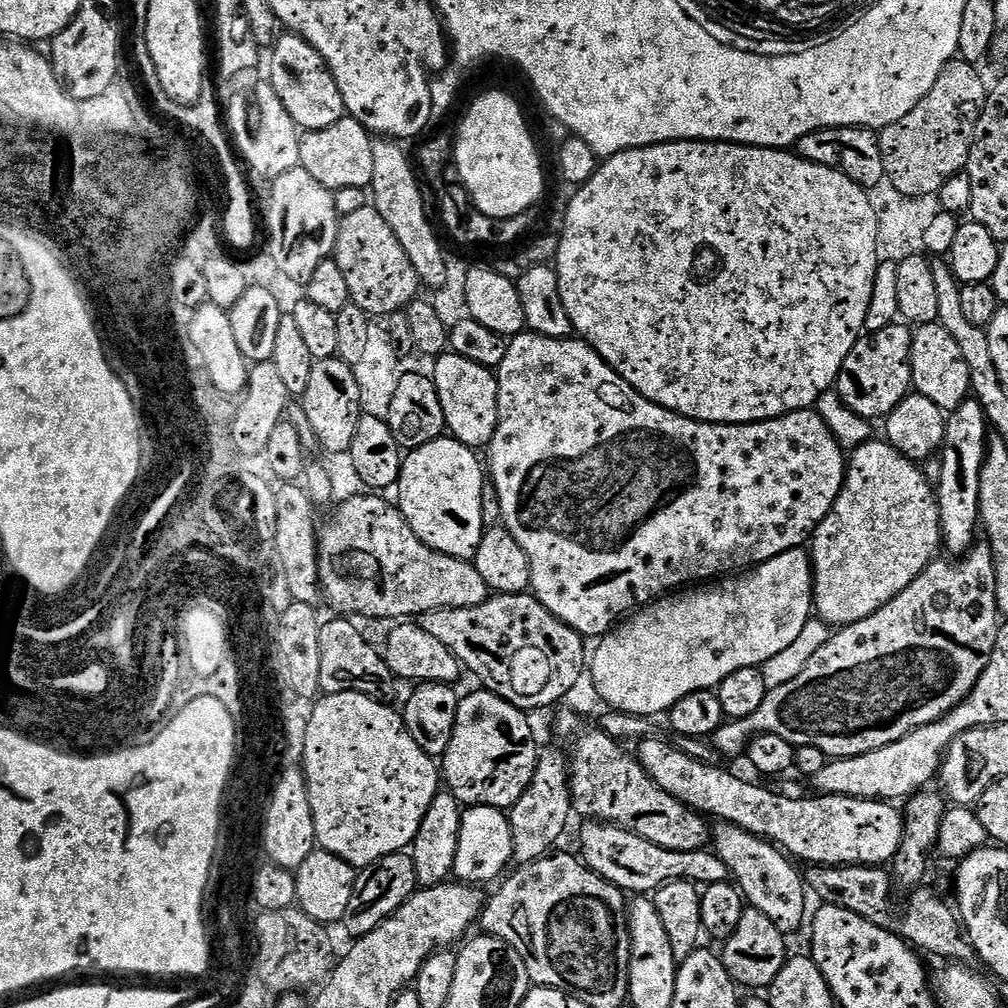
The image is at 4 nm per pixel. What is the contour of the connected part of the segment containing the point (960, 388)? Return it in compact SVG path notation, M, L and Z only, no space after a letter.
M933 322L919 325L912 334L912 387L919 395L930 398L938 407L951 410L969 399L972 376L969 363L958 342L951 337L950 328Z

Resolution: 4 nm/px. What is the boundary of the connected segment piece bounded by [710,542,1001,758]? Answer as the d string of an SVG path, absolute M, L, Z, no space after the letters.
M984 542L973 543L972 547L959 557L960 564L951 564L948 560L940 559L933 559L932 563L927 564L922 570L922 574L918 574L918 578L914 578L914 582L910 582L910 586L906 586L906 590L902 590L902 594L898 594L893 600L886 602L886 606L882 606L877 612L870 614L870 618L841 627L837 631L840 632L837 636L830 637L805 662L804 669L797 676L790 677L785 684L780 684L777 688L769 687L767 694L762 698L762 706L758 706L758 710L754 710L754 714L750 714L747 720L728 720L721 724L720 729L713 732L710 737L715 751L719 755L721 752L724 756L736 756L740 751L743 753L749 747L750 737L753 734L768 733L778 735L795 746L811 745L828 758L857 756L866 754L870 750L878 750L882 746L890 746L890 742L898 742L898 738L910 734L910 730L918 730L918 726L926 726L930 722L940 720L951 708L957 708L975 686L976 677L982 674L982 670L986 670L986 666L990 662L990 654L994 650L996 639L1000 633L1001 621L998 619L996 610L996 575L994 574L992 551Z

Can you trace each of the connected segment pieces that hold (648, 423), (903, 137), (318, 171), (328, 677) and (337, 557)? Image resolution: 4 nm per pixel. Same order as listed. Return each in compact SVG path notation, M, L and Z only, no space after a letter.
M531 330L511 337L508 340L506 358L502 358L500 367L495 369L500 421L492 443L486 448L490 484L491 487L492 484L496 487L496 500L500 503L500 516L504 519L501 520L503 527L522 546L530 562L531 591L559 620L569 624L581 636L599 638L625 614L647 606L673 590L680 590L697 582L712 582L717 578L751 569L755 565L765 564L770 558L791 548L799 548L816 525L826 518L829 510L828 496L832 496L832 492L824 492L824 480L828 480L832 488L836 488L836 480L844 480L844 475L840 473L840 464L846 460L846 452L843 447L836 452L841 445L839 441L832 444L834 440L828 440L833 432L831 429L824 432L827 423L825 421L820 424L823 417L816 410L791 412L773 420L759 420L756 424L703 424L701 420L679 416L676 412L650 402L643 394L619 379L607 380L600 373L600 368L602 369L600 357L585 340L555 340L549 336L538 336Z
M953 58L938 74L934 86L930 86L930 94L926 94L906 118L879 129L887 183L893 184L902 194L936 196L948 179L967 169L972 132L990 91L975 70L964 59Z
M351 118L334 122L334 126L317 132L305 131L300 137L299 167L304 168L314 182L322 182L322 186L332 189L333 193L344 187L367 189L374 178L373 141L368 129Z
M348 618L324 620L318 634L318 649L321 651L321 670L319 691L324 694L333 692L361 692L367 696L388 698L394 685L394 677L384 661L383 655L355 628Z
M364 494L364 495L368 495L368 496L352 496L349 498L349 500L342 501L341 504L338 505L337 508L333 510L332 517L330 517L328 520L328 525L326 525L325 528L323 525L322 539L319 541L318 544L318 551L320 554L320 586L322 589L322 596L325 601L328 599L329 602L332 603L333 606L336 607L338 611L340 611L337 613L347 614L349 617L352 618L357 618L356 616L369 616L369 618L372 620L392 620L391 622L396 622L399 621L401 618L418 618L424 612L429 612L430 610L438 610L439 608L469 608L470 606L478 606L481 602L488 599L490 595L489 586L486 583L486 581L482 578L482 574L478 574L478 570L476 569L475 563L469 562L467 560L456 560L453 558L453 556L447 556L446 554L442 554L441 552L436 552L430 546L426 546L424 543L422 543L422 541L420 541L419 538L417 538L411 526L404 521L404 515L400 513L399 507L397 507L397 505L393 503L393 501L391 504L390 501L383 500L383 498L380 497L383 495L380 494Z

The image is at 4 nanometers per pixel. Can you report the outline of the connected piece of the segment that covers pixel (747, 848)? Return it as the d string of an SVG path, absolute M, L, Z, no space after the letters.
M723 822L715 825L714 844L715 840L716 855L726 862L731 879L751 907L766 914L766 918L773 920L781 930L788 930L791 924L799 922L800 915L806 910L806 888L802 883L802 872L795 868L797 865L777 845L734 824Z

